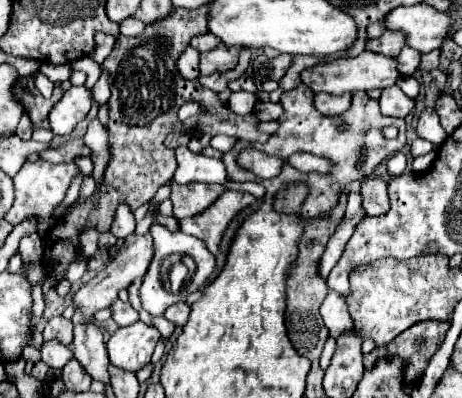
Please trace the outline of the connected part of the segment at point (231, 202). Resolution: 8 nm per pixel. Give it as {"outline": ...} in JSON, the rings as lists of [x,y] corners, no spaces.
{"outline":[[[225,190],[209,208],[205,208],[201,214],[195,214],[191,218],[179,220],[179,228],[187,234],[193,234],[201,238],[209,252],[219,252],[219,242],[225,232],[225,226],[231,222],[231,218],[245,206],[253,204],[255,196],[249,192],[235,192]]]}

